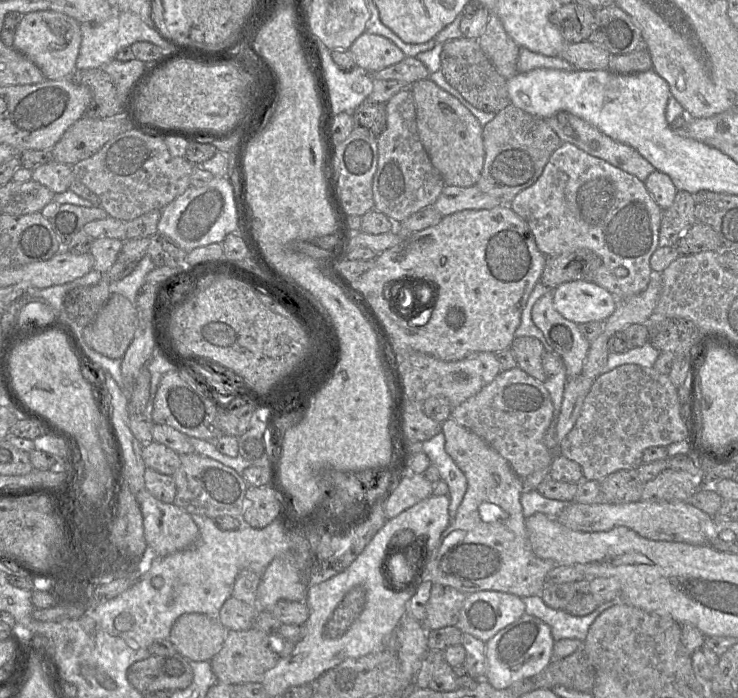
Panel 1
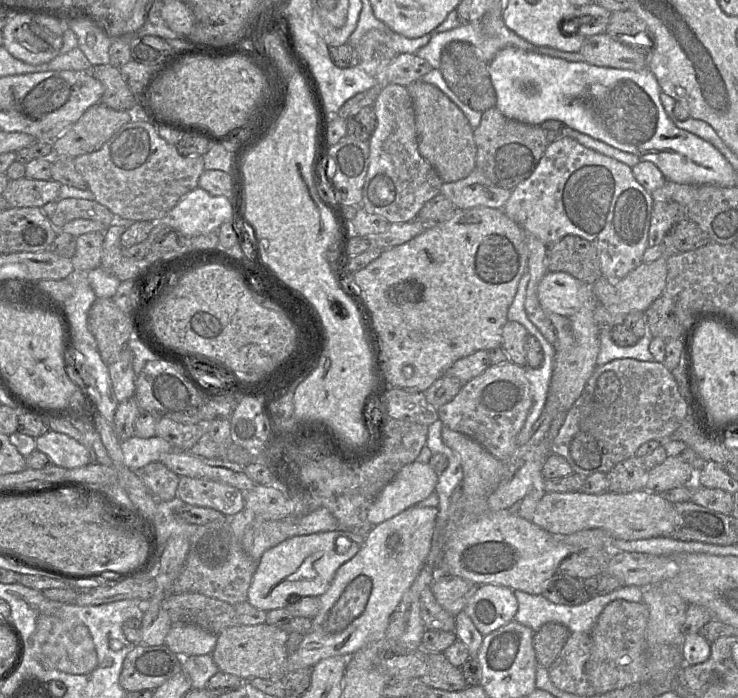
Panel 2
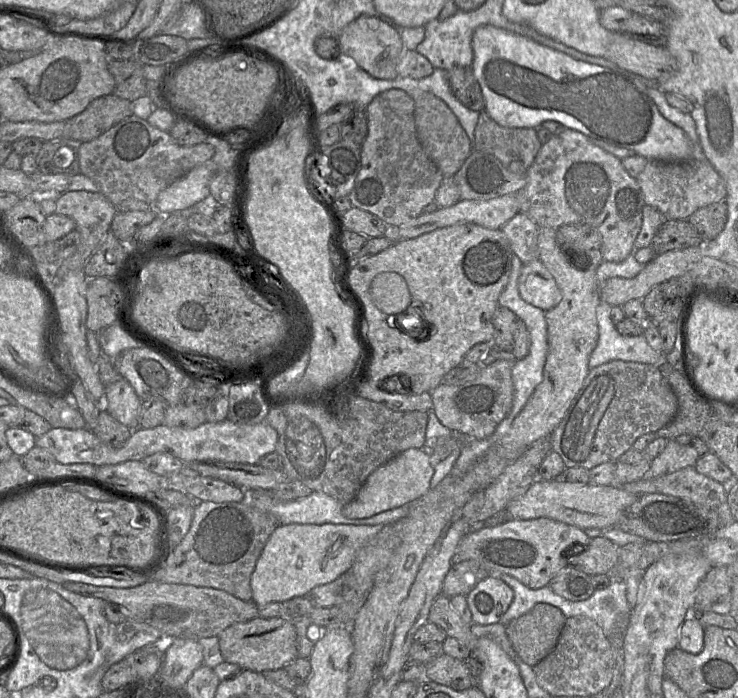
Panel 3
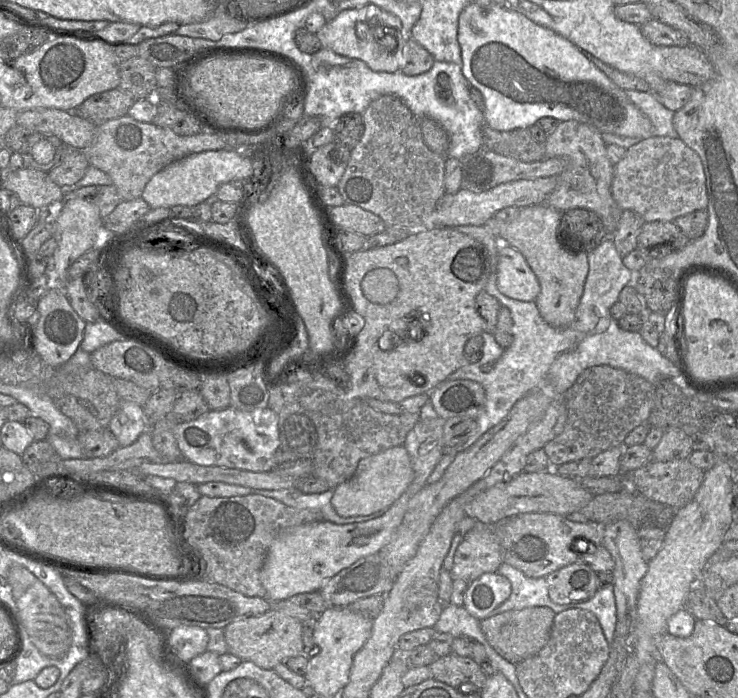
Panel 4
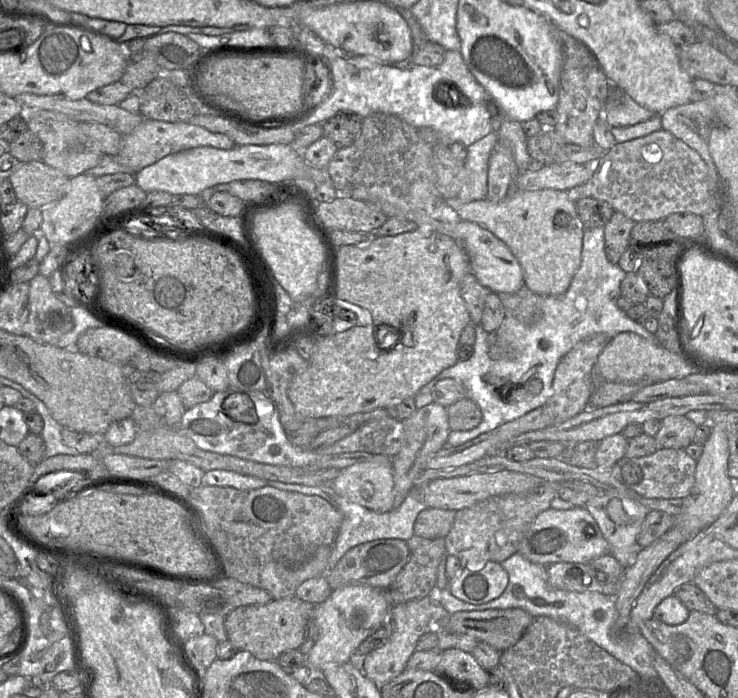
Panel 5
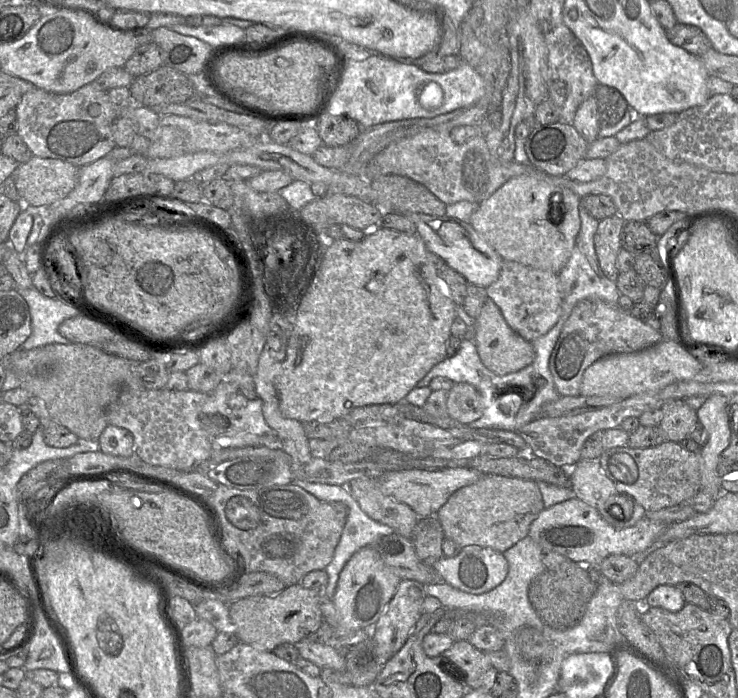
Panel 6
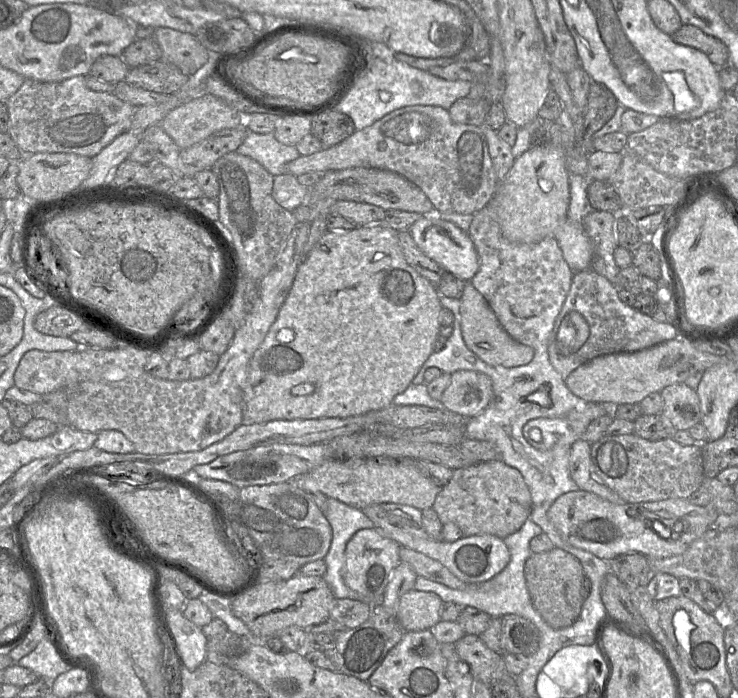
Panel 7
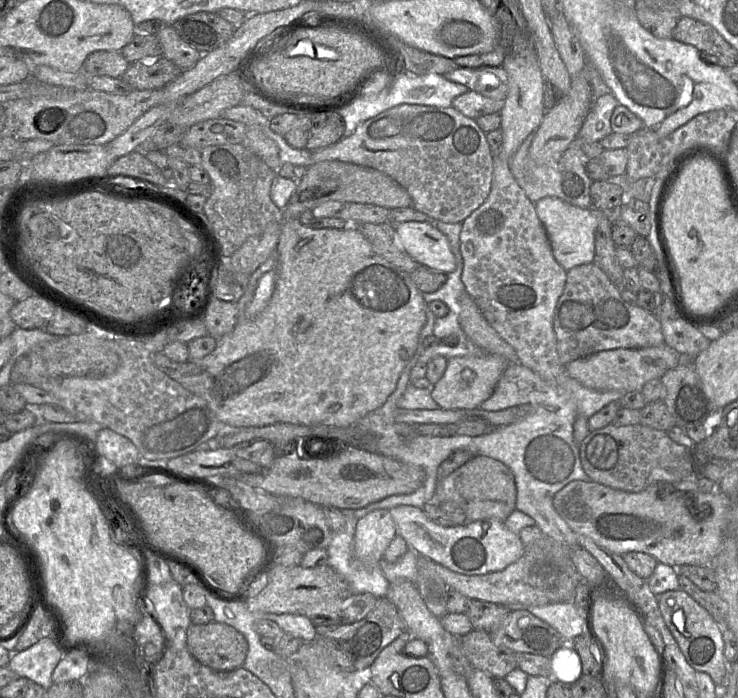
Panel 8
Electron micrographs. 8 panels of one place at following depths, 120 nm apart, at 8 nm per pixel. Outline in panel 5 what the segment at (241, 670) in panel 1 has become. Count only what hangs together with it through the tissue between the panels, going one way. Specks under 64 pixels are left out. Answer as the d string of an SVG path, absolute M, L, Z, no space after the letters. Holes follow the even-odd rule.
M294 595L265 605L240 606L225 617L225 629L238 650L248 651L259 660L277 661L283 652L300 648L307 621L305 602Z

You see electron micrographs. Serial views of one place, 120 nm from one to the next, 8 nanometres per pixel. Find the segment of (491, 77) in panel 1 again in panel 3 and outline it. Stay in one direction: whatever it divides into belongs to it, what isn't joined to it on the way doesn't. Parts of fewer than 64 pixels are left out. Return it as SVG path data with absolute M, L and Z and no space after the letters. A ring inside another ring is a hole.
M455 66L447 71L450 89L467 108L480 112L485 109L481 87L471 67Z

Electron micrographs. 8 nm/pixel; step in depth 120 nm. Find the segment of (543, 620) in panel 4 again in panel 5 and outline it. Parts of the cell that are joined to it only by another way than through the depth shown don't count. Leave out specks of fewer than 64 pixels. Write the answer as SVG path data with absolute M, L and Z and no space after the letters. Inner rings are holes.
M521 608L489 609L454 612L439 625L473 636L501 654L520 640L533 619Z

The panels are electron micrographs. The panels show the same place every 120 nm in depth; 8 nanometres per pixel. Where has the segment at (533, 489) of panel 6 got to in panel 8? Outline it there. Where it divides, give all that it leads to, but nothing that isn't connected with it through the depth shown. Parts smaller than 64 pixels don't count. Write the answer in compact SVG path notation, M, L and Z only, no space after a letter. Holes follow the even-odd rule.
M475 455L449 475L439 479L434 501L454 501L459 504L466 521L496 518L505 522L516 509L517 489L513 472L501 461L485 455Z

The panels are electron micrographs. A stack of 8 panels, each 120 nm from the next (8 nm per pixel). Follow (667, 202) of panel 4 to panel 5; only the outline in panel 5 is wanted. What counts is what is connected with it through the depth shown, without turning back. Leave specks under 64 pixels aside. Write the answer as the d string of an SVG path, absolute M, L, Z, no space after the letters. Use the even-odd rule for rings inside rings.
M659 130L644 137L617 143L593 164L593 175L585 183L569 190L575 198L591 197L607 202L614 211L636 222L663 220L677 212L703 216L709 209L708 167L702 157L670 132Z

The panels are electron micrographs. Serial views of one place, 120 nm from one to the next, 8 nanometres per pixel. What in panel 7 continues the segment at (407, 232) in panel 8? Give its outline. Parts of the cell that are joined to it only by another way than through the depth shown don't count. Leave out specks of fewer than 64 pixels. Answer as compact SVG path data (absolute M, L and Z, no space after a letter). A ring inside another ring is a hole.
M436 215L424 216L412 224L409 233L418 248L446 272L465 281L470 281L477 273L479 260L474 244L469 234L454 223L442 220Z

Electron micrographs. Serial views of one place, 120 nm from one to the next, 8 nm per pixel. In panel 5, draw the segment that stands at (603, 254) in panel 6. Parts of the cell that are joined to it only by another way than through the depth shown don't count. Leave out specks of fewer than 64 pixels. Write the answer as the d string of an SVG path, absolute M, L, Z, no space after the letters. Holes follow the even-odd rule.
M614 211L604 226L604 250L608 261L617 264L629 246L630 232L635 222L621 212Z

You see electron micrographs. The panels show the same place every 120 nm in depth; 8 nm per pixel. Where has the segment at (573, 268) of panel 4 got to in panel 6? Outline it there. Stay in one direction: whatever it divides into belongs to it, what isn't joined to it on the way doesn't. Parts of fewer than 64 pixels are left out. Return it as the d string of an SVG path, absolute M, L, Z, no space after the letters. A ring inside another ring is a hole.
M520 175L479 203L470 216L474 230L503 260L558 274L571 256L580 230L580 197L571 190Z

